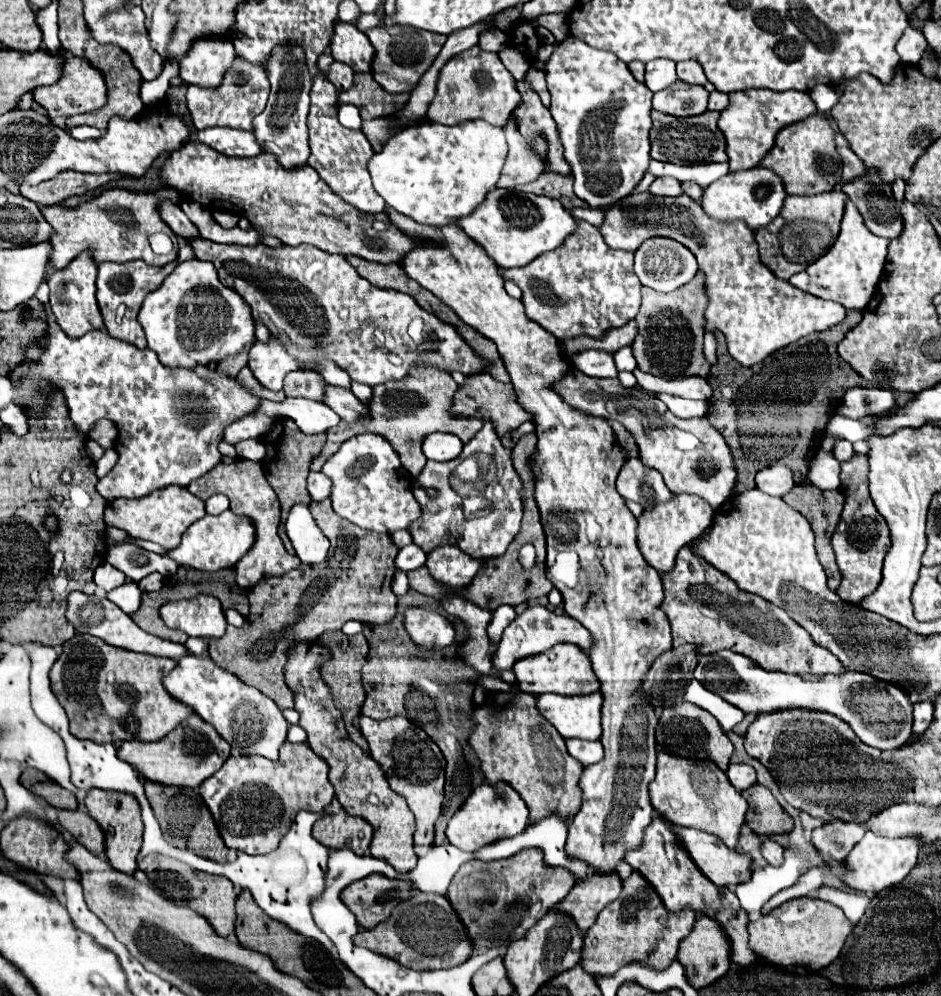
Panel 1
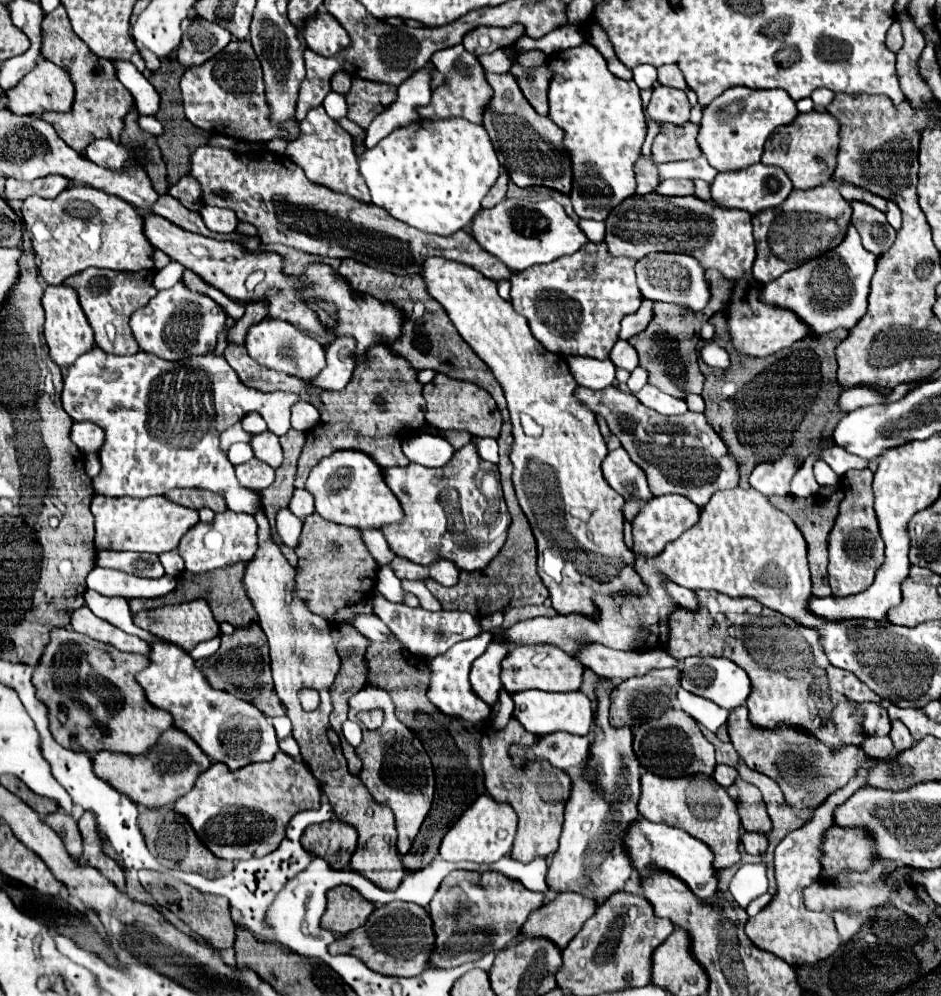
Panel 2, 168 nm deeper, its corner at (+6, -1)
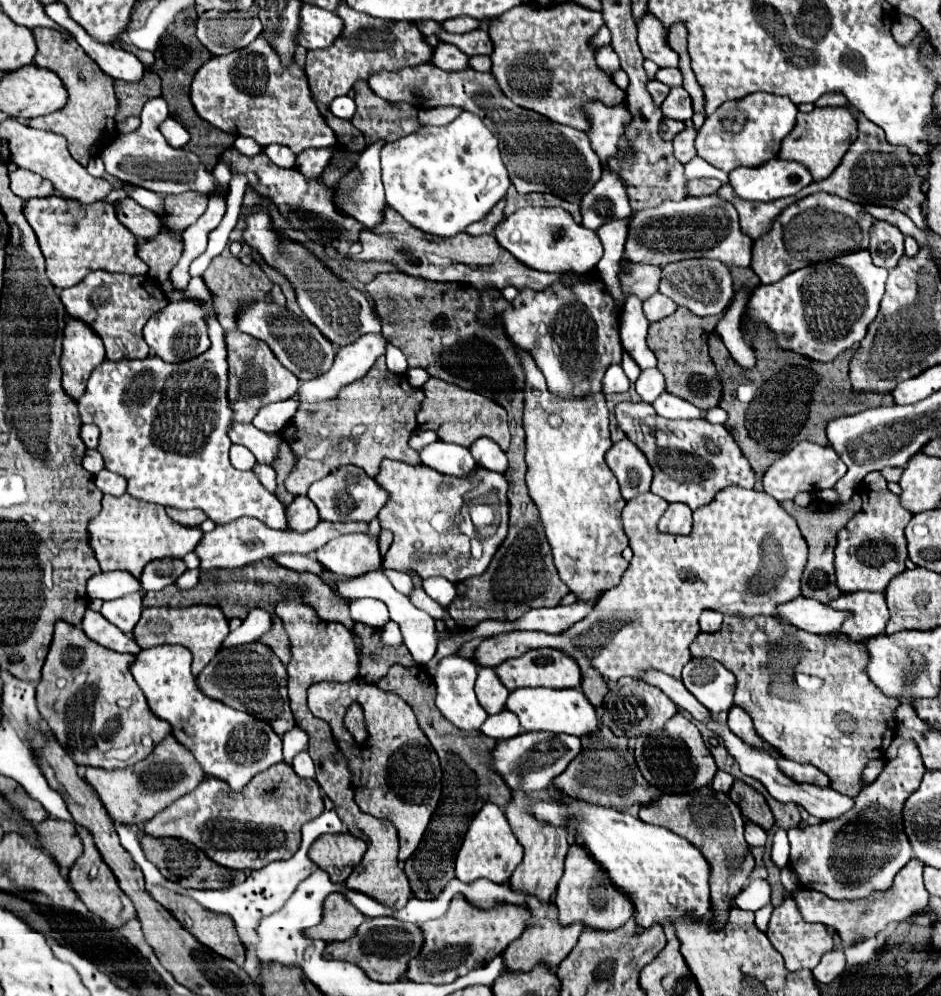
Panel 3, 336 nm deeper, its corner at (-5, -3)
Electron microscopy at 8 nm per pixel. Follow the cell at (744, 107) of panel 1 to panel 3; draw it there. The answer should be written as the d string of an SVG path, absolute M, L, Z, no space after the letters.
M766 92L748 94L738 100L728 100L712 116L706 116L704 126L696 136L698 156L712 166L730 172L738 166L760 166L778 156L780 142L796 126L798 106L788 96L776 96Z

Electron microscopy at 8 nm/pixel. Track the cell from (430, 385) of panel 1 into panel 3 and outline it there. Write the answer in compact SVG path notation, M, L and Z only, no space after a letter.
M380 356L368 376L344 388L340 396L320 404L304 404L294 416L298 430L288 438L288 444L298 458L296 468L286 480L288 492L294 496L306 494L310 484L344 464L356 464L370 476L378 474L384 458L418 464L418 454L408 448L408 436L418 428L416 414L420 412L422 400L424 392L414 388L406 374L390 372L384 356Z

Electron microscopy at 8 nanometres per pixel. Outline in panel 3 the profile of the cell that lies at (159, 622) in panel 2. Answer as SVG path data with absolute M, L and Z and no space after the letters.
M190 606L190 608L144 608L142 618L134 628L134 638L142 648L158 644L180 644L188 646L194 660L192 672L198 676L200 670L216 656L222 640L228 636L228 622L218 606Z

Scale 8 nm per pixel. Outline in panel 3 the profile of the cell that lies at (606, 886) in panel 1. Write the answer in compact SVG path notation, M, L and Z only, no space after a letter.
M542 918L536 924L532 924L532 928L528 928L528 938L518 938L508 946L508 950L504 952L506 968L508 970L532 970L532 966L538 962L546 962L548 966L556 968L568 956L568 952L576 946L576 940L582 934L582 930L584 930L584 924L580 922L562 926L560 920L556 918L554 920Z

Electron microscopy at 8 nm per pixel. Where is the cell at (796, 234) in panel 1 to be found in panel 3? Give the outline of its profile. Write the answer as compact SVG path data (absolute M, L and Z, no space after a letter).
M826 192L806 196L786 206L772 222L772 228L754 240L750 268L758 274L762 284L778 282L798 268L816 264L820 260L830 260L852 250L868 248L868 230L872 224L874 218L864 210L862 204Z

